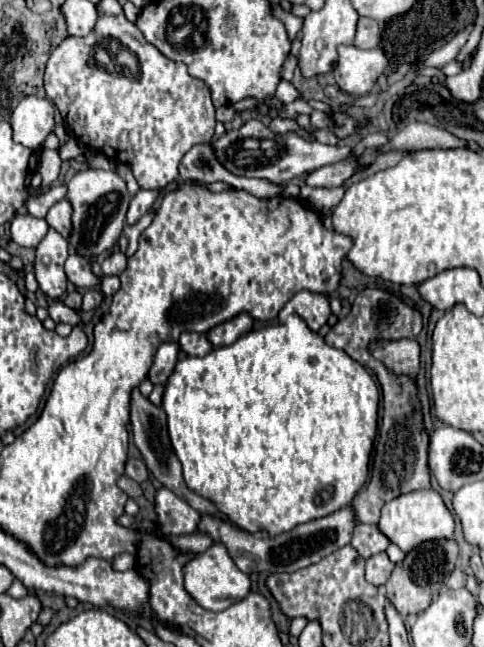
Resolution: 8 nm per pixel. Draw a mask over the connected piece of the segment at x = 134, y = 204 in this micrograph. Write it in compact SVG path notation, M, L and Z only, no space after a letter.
M139 188L139 192L131 198L129 212L127 212L127 222L133 224L135 220L139 220L157 202L159 196L161 196L161 190L145 190L145 188Z

